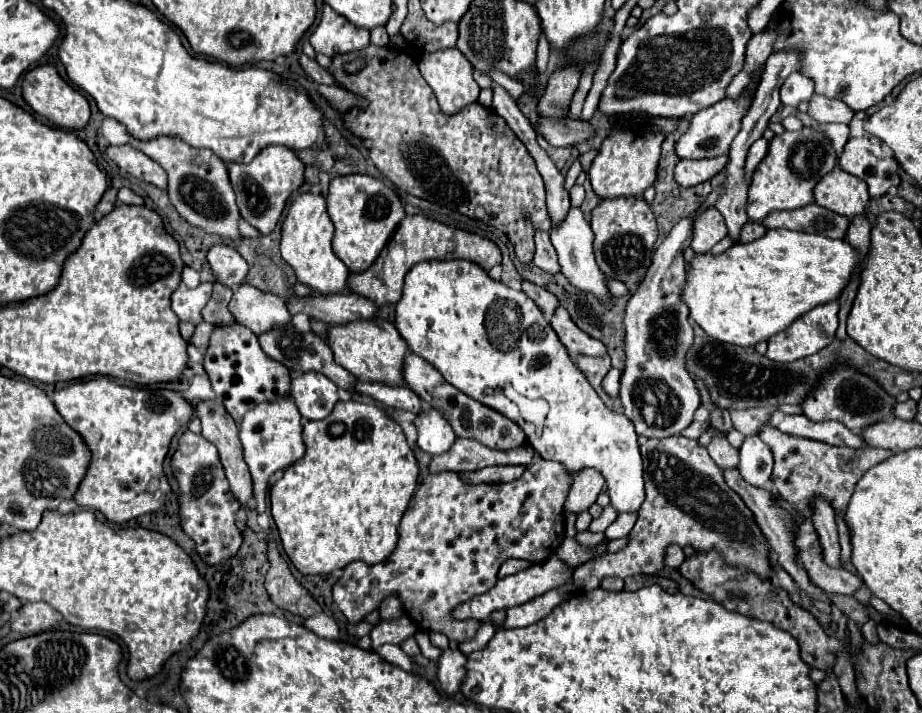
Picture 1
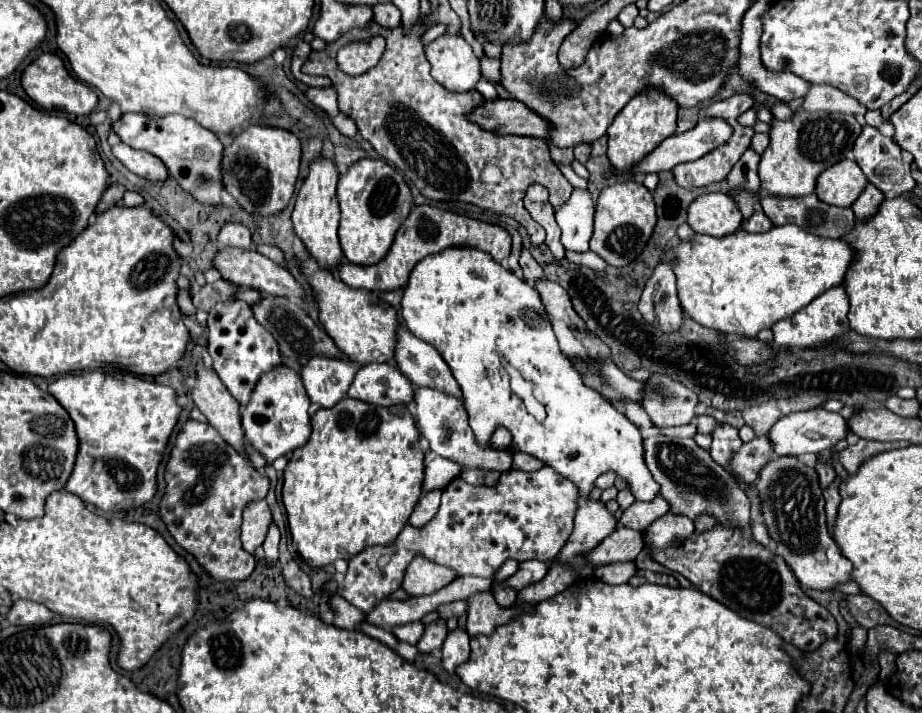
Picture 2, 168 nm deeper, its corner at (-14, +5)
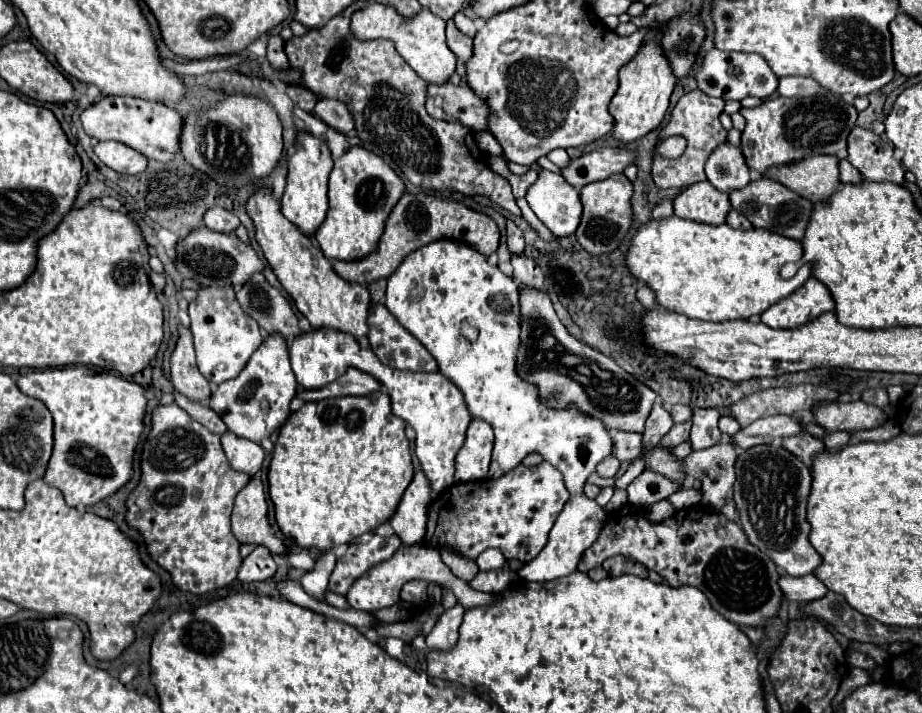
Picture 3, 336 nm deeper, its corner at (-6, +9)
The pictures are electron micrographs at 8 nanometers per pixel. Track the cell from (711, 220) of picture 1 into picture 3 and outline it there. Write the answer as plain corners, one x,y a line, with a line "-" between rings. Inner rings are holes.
708,181
690,185
674,199
674,215
682,219
722,225
728,211
728,195
714,189

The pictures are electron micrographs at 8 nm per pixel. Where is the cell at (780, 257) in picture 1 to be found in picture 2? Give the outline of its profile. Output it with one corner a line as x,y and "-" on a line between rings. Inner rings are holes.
796,225
772,227
766,233
748,233
736,231
728,237
704,237
696,235
692,241
680,241
676,247
666,251
666,257
678,259
676,287
682,309
702,327
724,331
726,335
738,337
756,337
762,329
770,329
774,323
792,317
796,311
806,307
812,299
822,295
824,291
838,287
844,283
846,271
850,267
850,259
854,257
852,247
842,239
818,237

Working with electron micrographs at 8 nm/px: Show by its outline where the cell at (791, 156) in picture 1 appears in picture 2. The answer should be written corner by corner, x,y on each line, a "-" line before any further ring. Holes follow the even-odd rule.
798,111
794,115
792,121
772,121
772,131
770,131
770,145
768,151
762,153
760,159
760,181
762,181
762,193
770,195
770,197
806,197
812,195
816,189
816,179
818,175
838,163
850,157
852,145
860,135
860,125
856,121
856,117
852,115
842,115
842,113
824,113
824,111

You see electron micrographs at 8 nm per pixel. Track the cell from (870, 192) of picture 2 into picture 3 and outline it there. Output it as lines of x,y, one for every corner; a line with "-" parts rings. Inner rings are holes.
840,159
839,163
840,179
844,183
861,183
862,176
860,172
850,164
848,159

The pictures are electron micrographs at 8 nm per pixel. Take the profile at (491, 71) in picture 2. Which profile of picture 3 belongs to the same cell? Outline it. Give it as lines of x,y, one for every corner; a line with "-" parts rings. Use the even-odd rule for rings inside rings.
448,21
448,25
446,25
446,43
458,59
468,61
472,57
472,39
468,35
460,33
454,25
454,21

